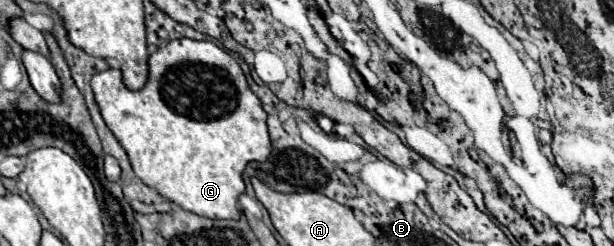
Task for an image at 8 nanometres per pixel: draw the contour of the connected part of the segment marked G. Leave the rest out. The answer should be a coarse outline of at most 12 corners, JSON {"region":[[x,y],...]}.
{"region":[[174,39],[142,89],[92,77],[134,173],[208,219],[240,219],[266,111],[238,61]]}

